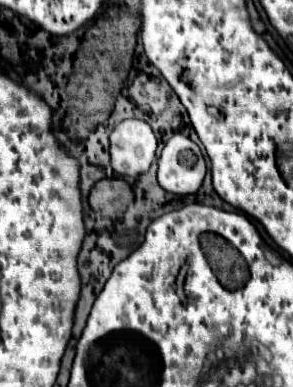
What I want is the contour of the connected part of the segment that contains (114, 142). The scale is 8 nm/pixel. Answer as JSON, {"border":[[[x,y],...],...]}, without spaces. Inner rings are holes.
{"border":[[[125,119],[110,134],[111,167],[123,177],[145,173],[155,161],[157,139],[143,119]]]}

